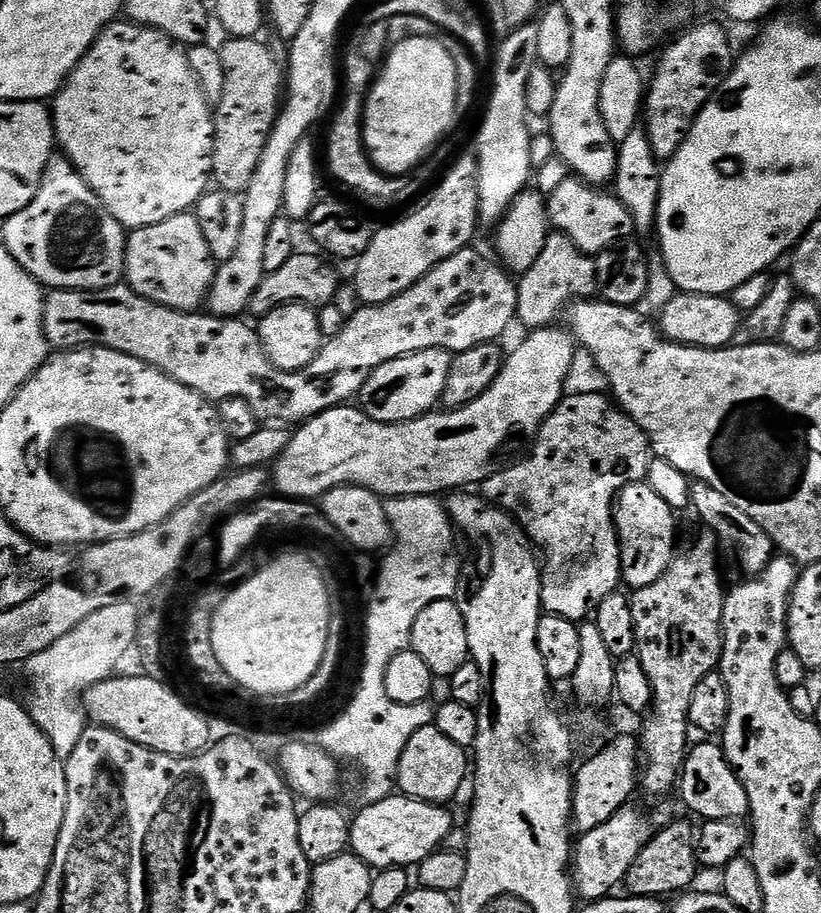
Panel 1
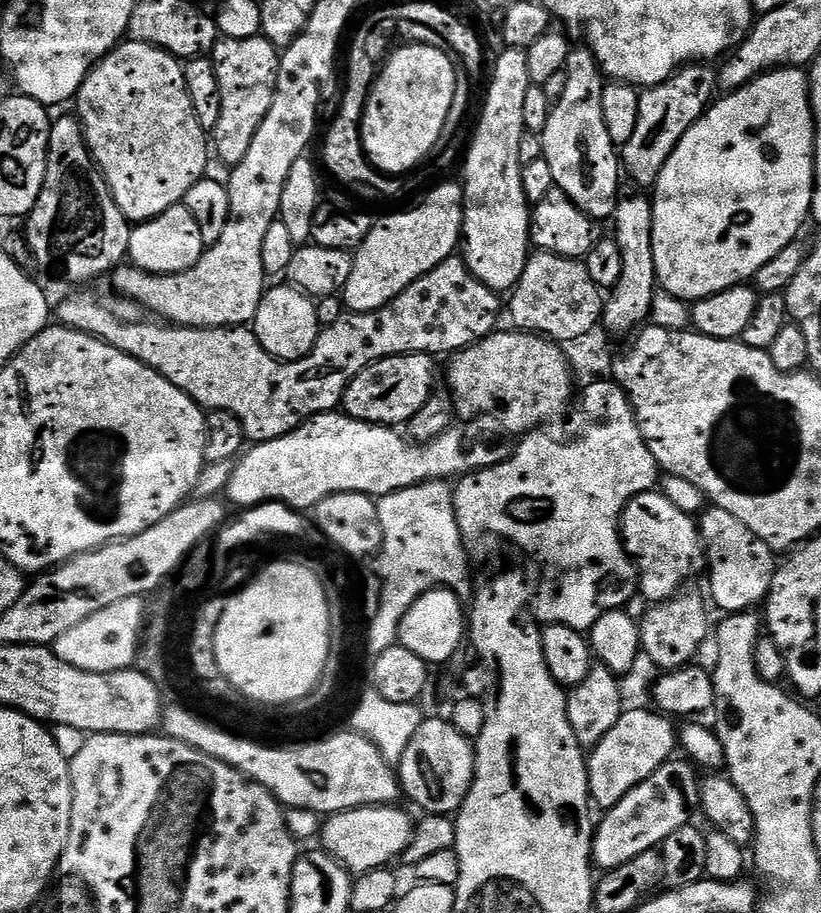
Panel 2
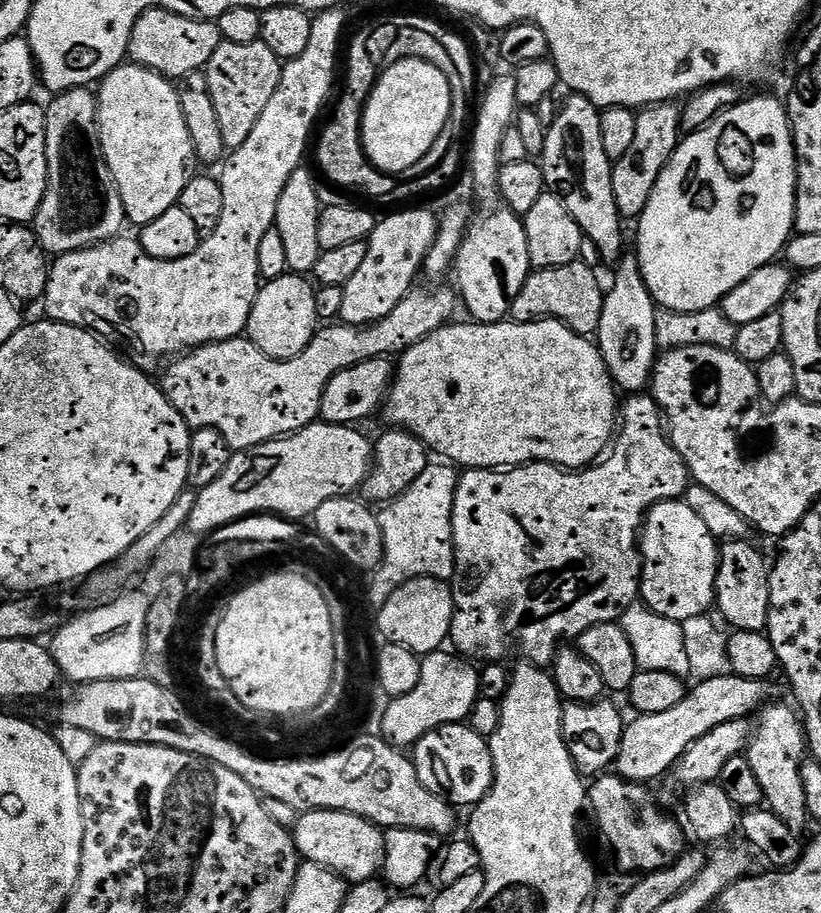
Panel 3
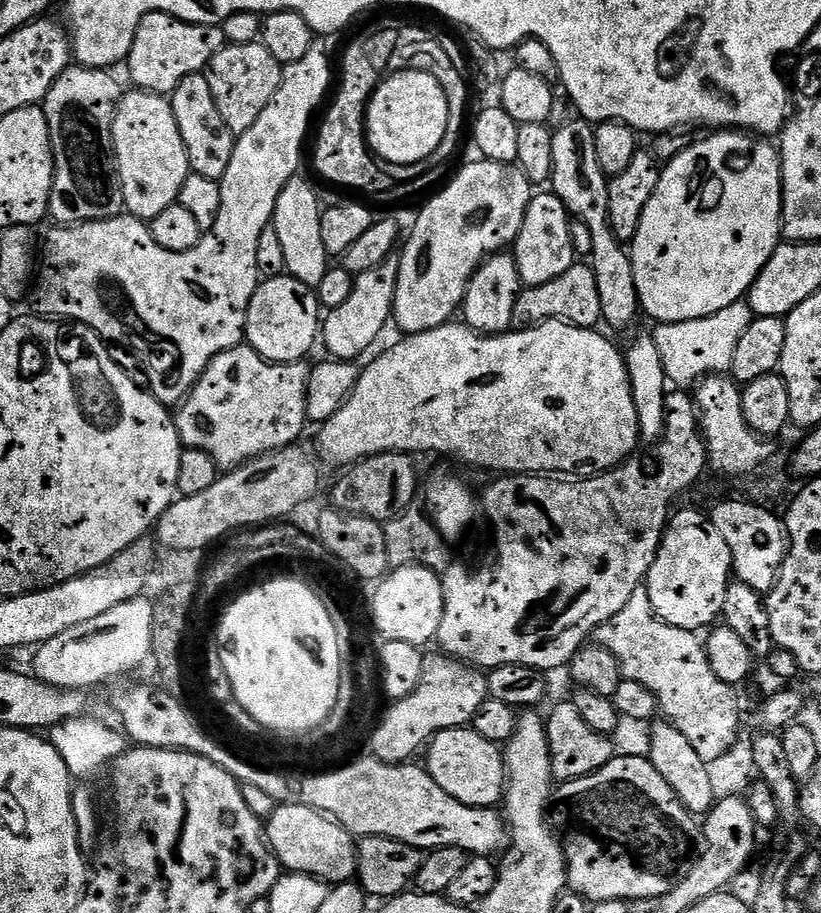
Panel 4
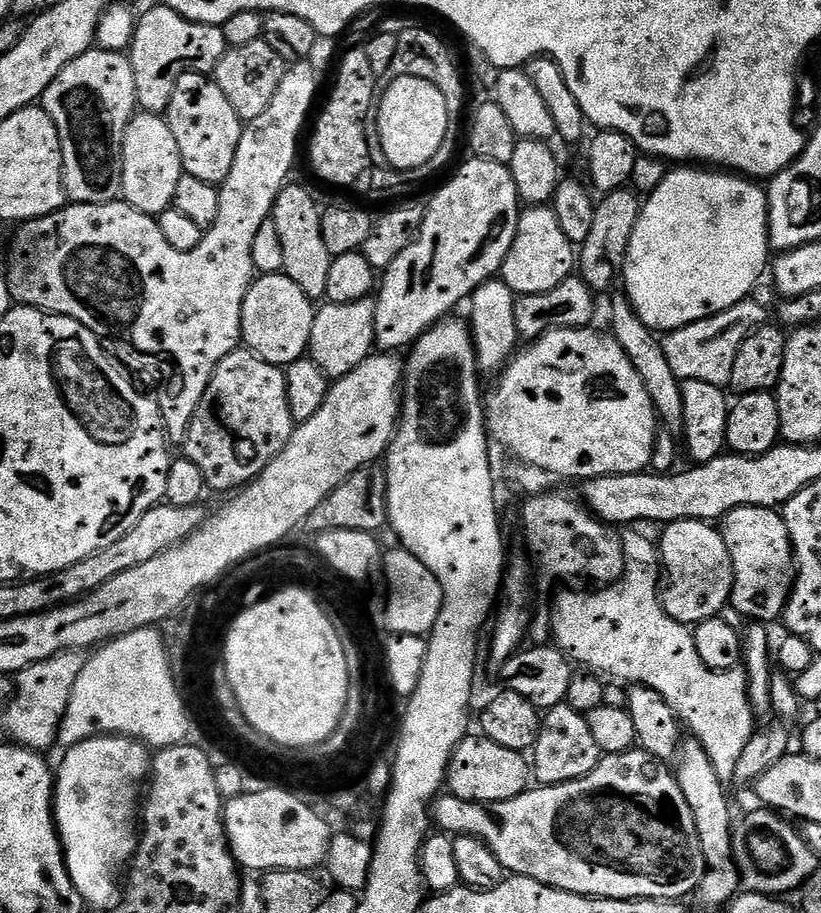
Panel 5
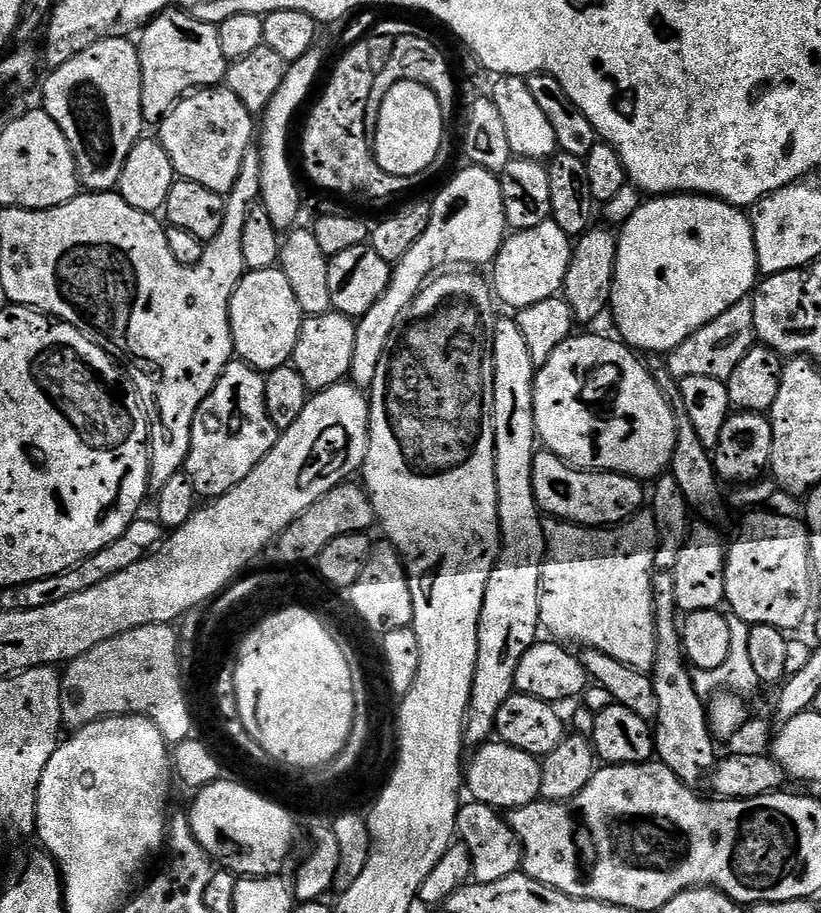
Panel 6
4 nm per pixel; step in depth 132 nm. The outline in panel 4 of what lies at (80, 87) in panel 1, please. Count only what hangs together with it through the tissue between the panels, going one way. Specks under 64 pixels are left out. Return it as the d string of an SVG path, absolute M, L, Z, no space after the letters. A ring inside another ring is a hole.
M139 90L125 91L120 98L120 105L112 123L112 145L116 148L116 165L122 182L124 207L139 220L150 222L162 214L180 199L180 191L190 174L186 146L174 118L171 99L156 95L155 92Z

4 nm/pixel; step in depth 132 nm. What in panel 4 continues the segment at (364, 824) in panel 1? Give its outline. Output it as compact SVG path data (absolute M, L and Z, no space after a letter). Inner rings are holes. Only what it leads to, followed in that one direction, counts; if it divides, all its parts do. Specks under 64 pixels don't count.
M287 802L276 806L266 820L268 847L288 872L315 876L329 886L347 884L357 875L357 841L331 816Z

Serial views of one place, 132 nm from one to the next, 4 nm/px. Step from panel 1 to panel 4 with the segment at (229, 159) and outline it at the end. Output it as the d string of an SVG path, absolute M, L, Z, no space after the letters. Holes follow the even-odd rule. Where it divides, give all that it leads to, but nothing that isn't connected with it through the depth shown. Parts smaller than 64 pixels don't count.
M262 42L254 44L229 44L219 48L214 58L208 63L206 75L210 82L210 90L214 93L214 102L222 113L226 126L230 126L233 134L250 130L254 122L258 122L262 110L270 106L274 94L278 94L278 86L284 77L282 65Z

